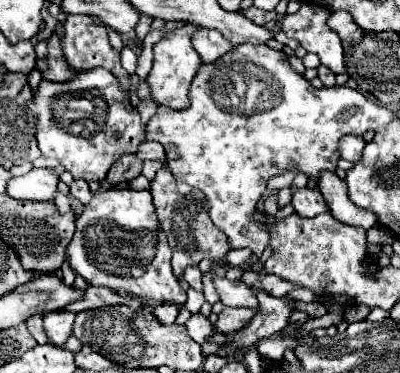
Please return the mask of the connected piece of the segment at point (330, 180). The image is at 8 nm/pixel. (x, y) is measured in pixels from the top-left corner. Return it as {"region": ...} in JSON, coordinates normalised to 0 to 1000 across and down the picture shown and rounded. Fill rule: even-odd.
{"region":[[[805,458],[795,480],[795,507],[810,523],[810,539],[825,555],[825,576],[840,592],[885,609],[910,609],[910,614],[940,603],[940,576],[930,576],[930,566],[910,566],[870,534],[865,485],[855,485],[840,464]]]}

